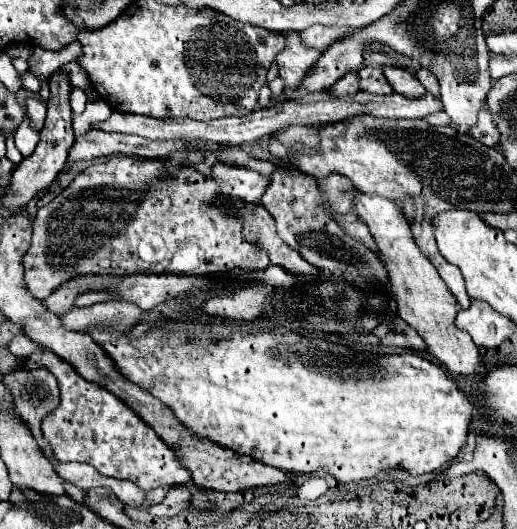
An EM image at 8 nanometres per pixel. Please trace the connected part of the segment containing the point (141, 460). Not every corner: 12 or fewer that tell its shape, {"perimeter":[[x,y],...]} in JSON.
{"perimeter":[[49,349],[61,403],[43,421],[59,461],[143,491],[191,483],[119,397]]}

